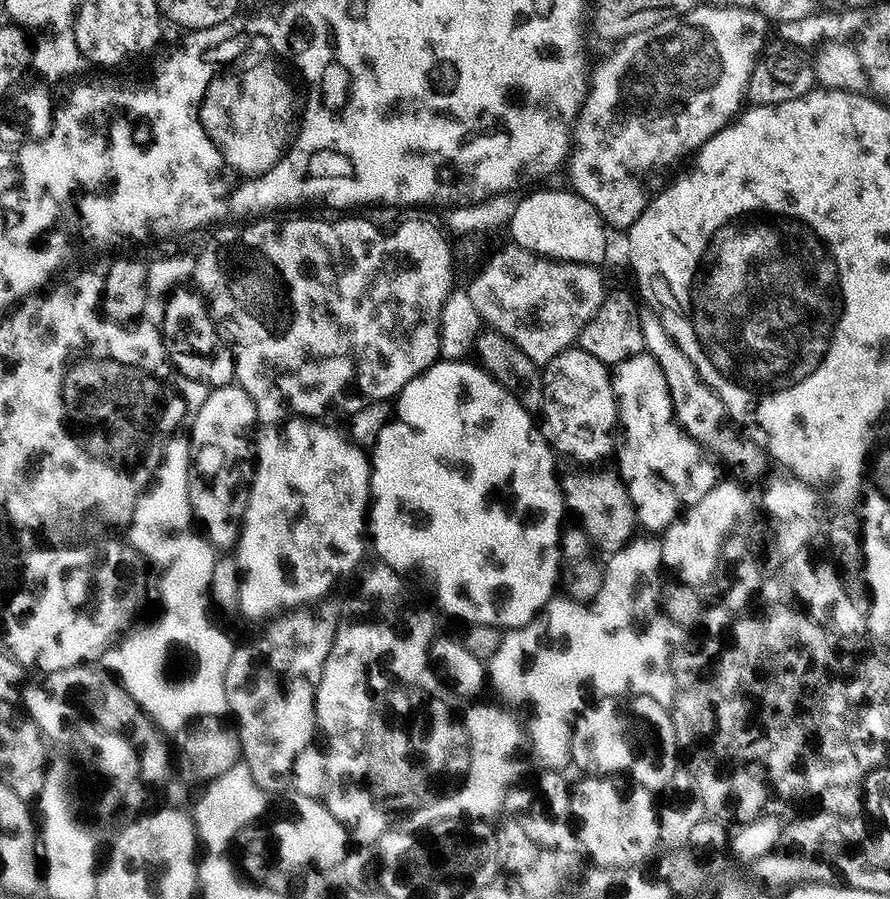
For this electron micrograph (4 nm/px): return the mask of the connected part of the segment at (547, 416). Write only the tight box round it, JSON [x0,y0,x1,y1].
[538,346,618,466]

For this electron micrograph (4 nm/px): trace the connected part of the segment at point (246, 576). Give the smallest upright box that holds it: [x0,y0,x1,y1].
[234,418,372,622]

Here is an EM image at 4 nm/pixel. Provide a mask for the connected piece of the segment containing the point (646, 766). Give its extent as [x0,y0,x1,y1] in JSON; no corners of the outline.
[571,694,678,794]

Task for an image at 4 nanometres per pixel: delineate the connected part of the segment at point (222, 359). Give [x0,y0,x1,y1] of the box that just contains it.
[158,287,236,389]

